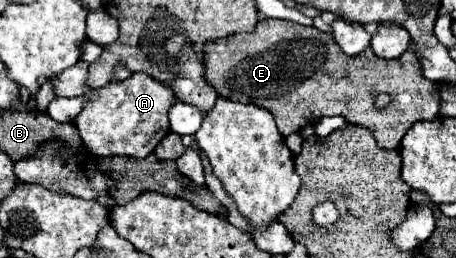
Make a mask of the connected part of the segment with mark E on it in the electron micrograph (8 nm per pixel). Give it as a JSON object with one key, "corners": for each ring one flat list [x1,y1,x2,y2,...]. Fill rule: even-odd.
{"corners":[[266,19,260,21,254,33,238,33,226,39,218,39,206,45,206,79,218,89,218,95,240,101,240,103,254,103,262,109,268,109,280,133,284,137,302,131,306,125,318,123,322,117,344,115,352,125,362,125,370,129,382,149,398,149,404,133,416,121,432,121,438,117,440,111,440,83,434,83,424,77,422,65,414,51,406,51,402,57,386,61,372,55,372,49,364,49,360,55,346,55,330,33,318,31,316,27,304,27,292,21,278,21],[380,93,390,95,390,103,382,109,374,105,374,99]]}

